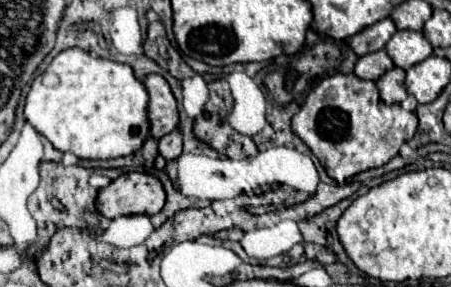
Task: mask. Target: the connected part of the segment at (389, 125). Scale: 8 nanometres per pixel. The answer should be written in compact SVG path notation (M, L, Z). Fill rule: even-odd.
M335 74L323 78L309 92L299 114L293 116L291 126L317 156L325 172L335 182L343 184L347 178L369 168L383 166L395 158L401 144L415 136L417 118L413 112L405 112L401 106L387 106L383 100L379 100L375 82L361 80L355 74Z

